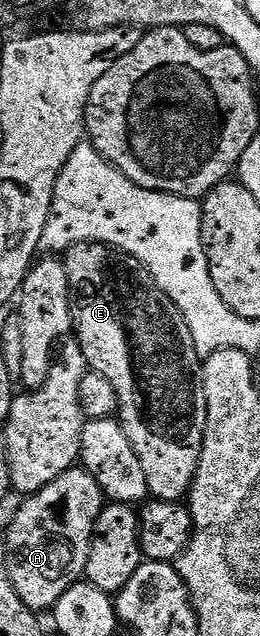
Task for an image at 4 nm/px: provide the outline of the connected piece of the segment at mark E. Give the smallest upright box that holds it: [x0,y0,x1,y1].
[61,242,207,502]

